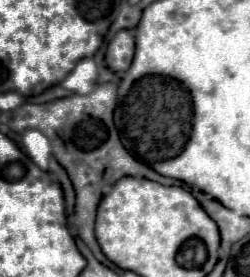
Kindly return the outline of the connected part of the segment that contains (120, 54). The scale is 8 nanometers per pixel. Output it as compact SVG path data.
M119 31L107 45L107 53L105 53L105 63L111 71L127 71L127 67L131 65L133 59L133 51L135 51L135 41L131 31Z

